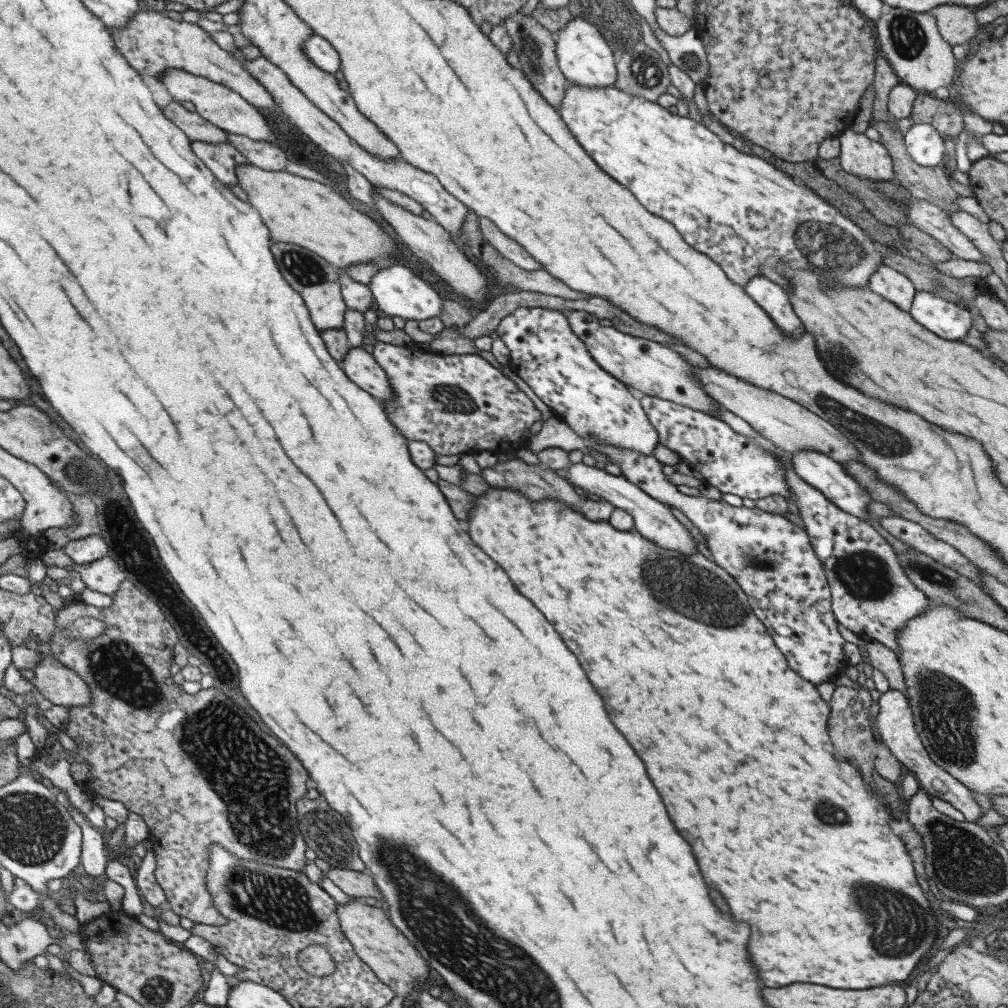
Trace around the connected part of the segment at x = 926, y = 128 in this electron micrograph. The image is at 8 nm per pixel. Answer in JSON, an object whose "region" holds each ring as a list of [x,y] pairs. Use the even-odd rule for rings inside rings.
{"region":[[[931,124],[911,125],[903,136],[903,144],[905,152],[919,166],[931,168],[946,161],[941,134],[937,134],[937,130]]]}

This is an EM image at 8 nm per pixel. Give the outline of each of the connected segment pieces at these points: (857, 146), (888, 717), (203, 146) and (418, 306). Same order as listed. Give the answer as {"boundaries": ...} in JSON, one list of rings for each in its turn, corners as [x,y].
{"boundaries":[[[[849,128],[837,134],[839,141],[839,166],[847,173],[873,181],[893,178],[893,162],[886,148],[863,133]]],[[[889,689],[879,696],[878,706],[879,712],[875,718],[877,732],[879,732],[879,736],[881,736],[882,741],[889,749],[893,758],[896,758],[901,766],[905,766],[913,773],[918,786],[921,786],[931,798],[945,800],[945,802],[948,802],[953,808],[956,808],[963,814],[965,821],[974,823],[985,810],[977,804],[975,798],[973,798],[971,792],[964,784],[961,784],[959,780],[955,780],[951,774],[945,772],[945,770],[937,766],[929,758],[918,734],[915,732],[912,712],[910,711],[906,696],[900,691]]],[[[190,142],[195,156],[212,172],[213,176],[226,187],[237,184],[235,167],[247,164],[248,160],[229,142],[209,144],[209,142]]],[[[403,265],[378,269],[367,284],[373,297],[374,309],[384,316],[399,316],[405,320],[425,320],[440,316],[441,298],[433,288]]]]}

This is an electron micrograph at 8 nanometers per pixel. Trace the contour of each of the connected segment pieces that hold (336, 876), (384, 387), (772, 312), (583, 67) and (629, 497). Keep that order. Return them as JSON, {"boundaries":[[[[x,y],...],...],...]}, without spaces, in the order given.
{"boundaries":[[[[329,868],[326,876],[349,897],[362,899],[364,896],[371,896],[371,898],[383,900],[383,895],[379,893],[379,889],[366,871],[355,872],[343,868]]],[[[361,347],[349,348],[339,362],[345,376],[361,390],[368,392],[380,403],[391,400],[391,385],[385,371],[379,367],[371,354]]],[[[753,276],[747,280],[744,291],[775,324],[775,328],[787,336],[797,338],[803,332],[799,317],[793,312],[783,289],[762,276]]],[[[571,16],[571,20],[559,33],[553,34],[553,38],[555,42],[553,50],[555,57],[557,57],[557,66],[568,83],[577,84],[577,86],[589,86],[589,88],[614,86],[613,82],[617,80],[615,62],[613,62],[611,50],[595,26],[581,17]]],[[[570,464],[565,469],[557,469],[559,477],[564,482],[571,484],[573,488],[581,488],[588,493],[596,494],[601,499],[607,500],[609,505],[614,508],[627,512],[627,515],[633,518],[634,525],[632,530],[639,532],[645,540],[653,542],[659,548],[667,548],[667,550],[675,550],[689,556],[693,552],[697,552],[695,541],[690,532],[675,518],[670,509],[661,504],[657,499],[651,498],[647,493],[643,492],[637,485],[629,483],[622,476],[611,476],[604,470],[598,470],[596,467],[585,466],[585,464]]]]}

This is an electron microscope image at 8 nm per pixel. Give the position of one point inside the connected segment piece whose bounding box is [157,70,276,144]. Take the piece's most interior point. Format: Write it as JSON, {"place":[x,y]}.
{"place":[222,107]}

